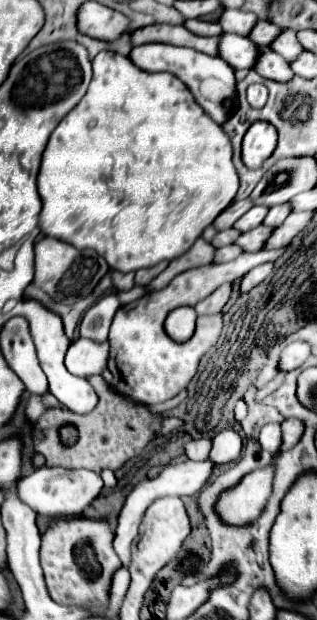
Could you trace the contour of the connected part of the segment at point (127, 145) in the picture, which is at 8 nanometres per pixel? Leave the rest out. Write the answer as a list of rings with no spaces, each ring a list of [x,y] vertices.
[[[101,51],[93,59],[93,79],[91,79],[89,91],[79,101],[79,105],[63,117],[63,121],[51,133],[49,143],[43,151],[43,161],[41,161],[39,177],[37,177],[39,195],[43,201],[43,211],[39,215],[41,233],[47,237],[65,241],[77,249],[93,249],[109,263],[111,269],[123,271],[123,273],[153,267],[161,261],[173,261],[181,257],[187,249],[191,249],[195,239],[201,237],[203,229],[209,227],[217,219],[217,215],[225,211],[229,203],[235,199],[239,191],[239,175],[231,157],[233,157],[231,139],[227,139],[227,133],[223,131],[221,125],[217,125],[213,119],[207,117],[207,113],[197,105],[195,97],[191,95],[191,91],[185,87],[185,83],[179,77],[169,75],[169,73],[149,73],[135,67],[135,63],[131,63],[131,59],[125,55],[119,55],[113,51]]]

